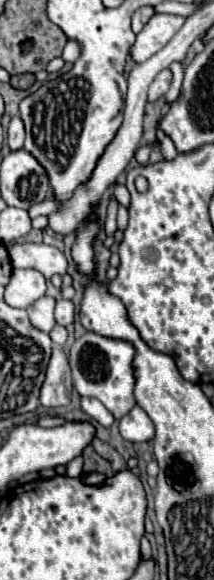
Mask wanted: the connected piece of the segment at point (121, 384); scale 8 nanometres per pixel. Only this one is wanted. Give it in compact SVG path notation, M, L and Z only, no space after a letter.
M96 332L82 334L74 346L70 348L70 368L72 368L72 380L74 388L80 396L92 396L98 398L116 420L126 416L134 406L134 366L132 360L136 356L136 348L128 340L118 338L106 338Z

